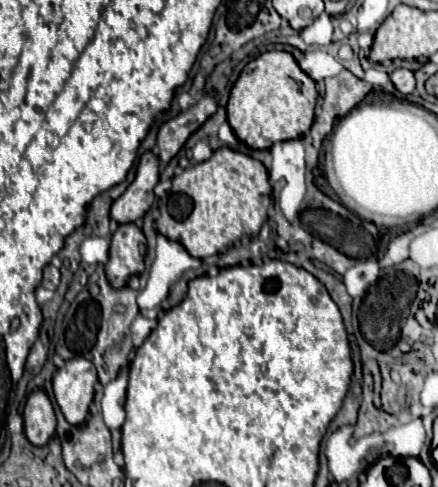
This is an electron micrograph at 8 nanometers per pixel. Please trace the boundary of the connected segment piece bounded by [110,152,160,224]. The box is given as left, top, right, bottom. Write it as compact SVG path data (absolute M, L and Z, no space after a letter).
M154 152L142 154L136 170L134 182L126 188L126 192L112 204L112 220L118 224L136 224L144 218L154 202L154 186L160 178L160 162Z

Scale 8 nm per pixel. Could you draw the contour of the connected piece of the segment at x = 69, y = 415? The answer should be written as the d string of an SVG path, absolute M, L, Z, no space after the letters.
M72 358L60 368L52 380L54 398L70 424L84 426L88 408L94 398L94 384L98 382L96 368L86 358Z

